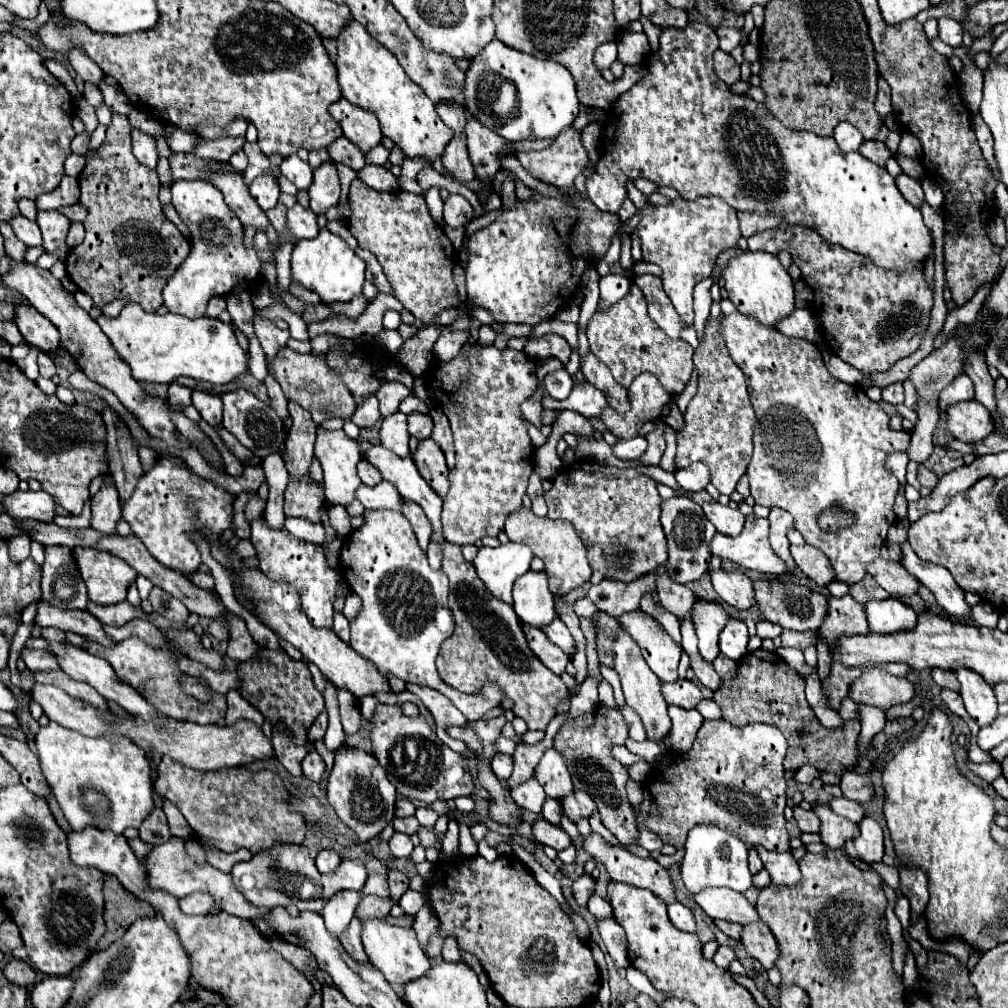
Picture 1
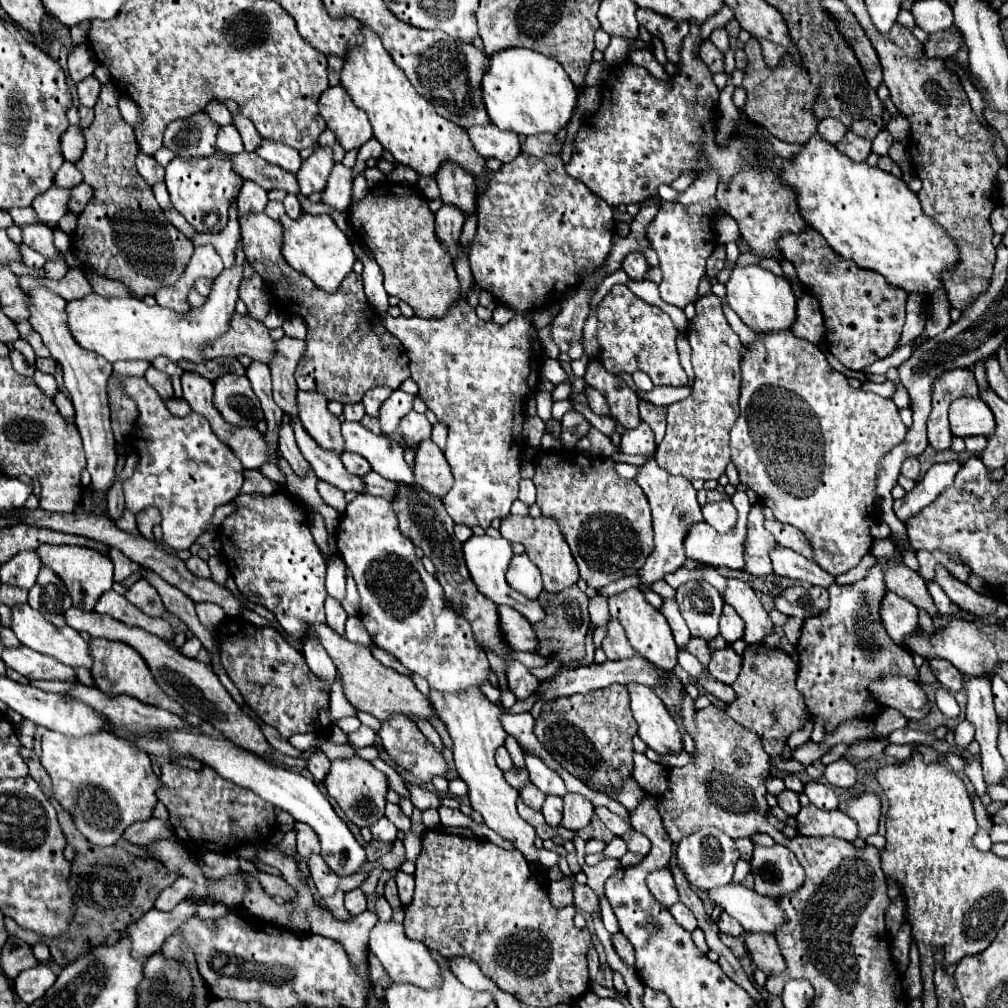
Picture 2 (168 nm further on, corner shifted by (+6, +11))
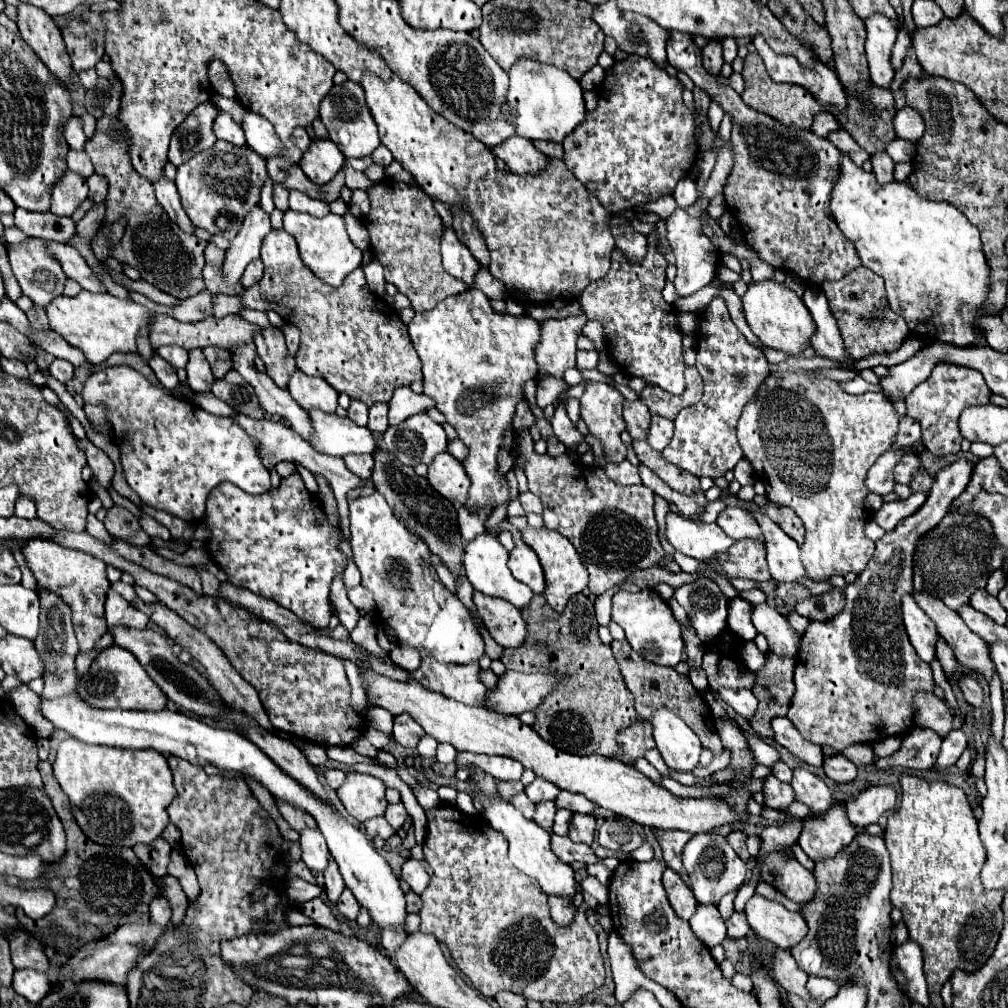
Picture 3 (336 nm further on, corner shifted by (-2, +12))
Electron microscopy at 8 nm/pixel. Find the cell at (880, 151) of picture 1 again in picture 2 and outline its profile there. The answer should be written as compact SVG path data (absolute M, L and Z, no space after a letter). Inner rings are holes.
M848 131L844 135L844 139L836 143L836 149L842 151L852 161L866 161L866 157L870 155L872 143L870 141L864 141L862 137L856 137L852 131Z

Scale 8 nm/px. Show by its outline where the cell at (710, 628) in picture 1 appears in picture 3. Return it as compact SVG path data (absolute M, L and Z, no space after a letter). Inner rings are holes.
M700 578L692 584L676 588L674 598L686 610L696 634L702 642L714 640L726 630L728 618L728 598L720 592L716 582Z

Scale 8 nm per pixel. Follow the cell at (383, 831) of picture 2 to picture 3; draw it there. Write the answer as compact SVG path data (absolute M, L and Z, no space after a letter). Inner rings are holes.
M370 818L364 822L366 826L366 834L368 836L380 836L380 838L390 838L392 834L396 834L396 830L390 828L390 824L384 818Z

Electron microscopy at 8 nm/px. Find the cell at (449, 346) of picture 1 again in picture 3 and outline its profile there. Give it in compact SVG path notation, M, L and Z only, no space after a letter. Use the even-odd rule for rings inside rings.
M382 180L366 190L370 196L370 212L364 226L370 234L374 258L384 266L386 282L394 284L400 294L408 296L416 312L428 312L448 296L456 296L468 286L444 272L440 260L440 236L444 230L440 214L432 206L432 198L418 186L396 180Z

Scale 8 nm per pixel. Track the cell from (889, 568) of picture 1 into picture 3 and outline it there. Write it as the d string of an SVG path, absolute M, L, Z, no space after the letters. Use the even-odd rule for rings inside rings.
M926 590L914 592L912 596L916 604L934 620L938 634L950 644L956 658L966 668L976 670L986 680L990 680L990 676L994 674L994 664L990 660L986 642L980 636L972 634L968 626L962 622L962 618L954 610L950 610L938 596L928 594Z

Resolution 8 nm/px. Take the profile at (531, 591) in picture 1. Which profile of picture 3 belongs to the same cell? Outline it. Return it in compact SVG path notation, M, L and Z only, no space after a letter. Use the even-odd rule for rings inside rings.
M507 519L502 522L501 530L509 531L516 540L516 548L510 552L510 562L508 562L512 576L516 580L524 582L526 586L530 586L530 590L534 594L542 594L544 588L546 588L546 580L544 580L544 574L542 574L542 566L540 566L538 556L534 554L534 550L530 546L526 546L522 542L520 532Z

